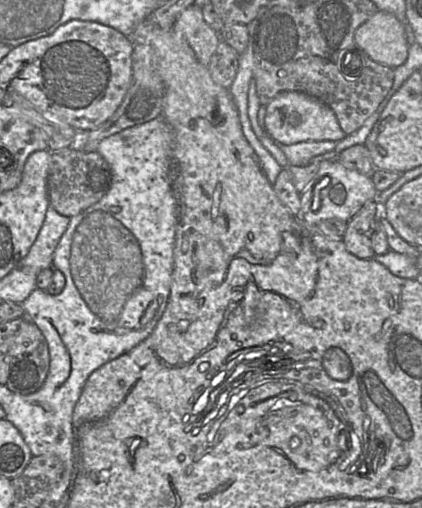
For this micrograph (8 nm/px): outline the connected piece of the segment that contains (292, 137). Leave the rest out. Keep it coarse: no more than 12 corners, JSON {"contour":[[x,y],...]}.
{"contour":[[282,92],[259,111],[278,145],[347,136],[328,105]]}

